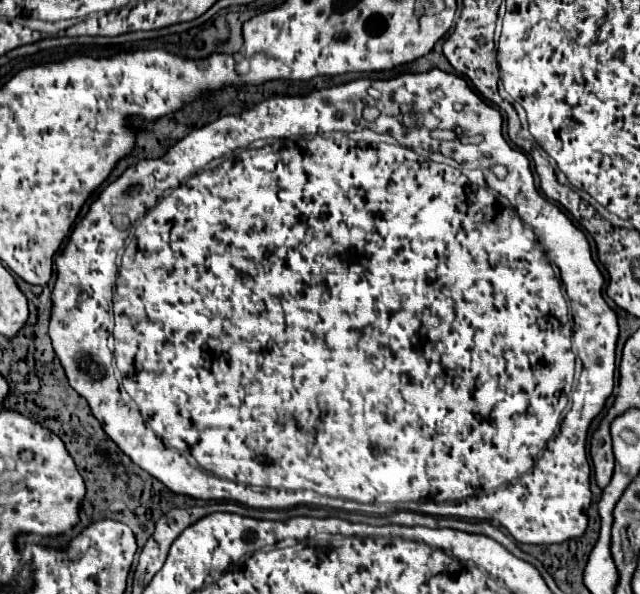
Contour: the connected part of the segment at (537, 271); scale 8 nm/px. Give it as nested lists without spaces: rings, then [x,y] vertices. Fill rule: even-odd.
[[[433,69],[429,73],[412,73],[405,72],[399,74],[393,78],[380,80],[380,79],[368,79],[359,78],[348,83],[333,86],[330,88],[324,88],[320,90],[314,90],[305,95],[274,95],[255,105],[253,109],[249,111],[243,111],[241,115],[227,115],[227,117],[221,117],[213,123],[207,123],[195,131],[191,131],[187,137],[183,137],[181,141],[177,141],[163,157],[159,159],[145,159],[145,161],[139,161],[137,165],[129,167],[117,181],[109,183],[101,195],[97,197],[97,201],[89,207],[89,213],[83,217],[83,221],[75,227],[75,231],[71,233],[71,239],[65,247],[65,251],[55,259],[55,265],[57,265],[57,281],[55,281],[55,287],[53,287],[53,311],[51,311],[51,323],[49,323],[49,337],[53,341],[53,349],[67,373],[67,379],[69,379],[69,385],[81,395],[87,399],[93,415],[99,419],[101,427],[105,429],[105,433],[119,445],[119,449],[133,461],[137,463],[143,471],[147,471],[149,475],[157,477],[165,487],[169,487],[171,491],[175,493],[183,493],[183,495],[189,495],[193,499],[207,499],[207,501],[235,501],[235,503],[243,503],[243,505],[249,505],[249,507],[261,507],[261,509],[287,509],[287,507],[293,507],[293,505],[308,505],[315,507],[329,507],[329,509],[337,509],[347,512],[360,512],[360,513],[391,513],[395,509],[409,509],[409,511],[419,511],[423,513],[423,503],[431,505],[429,507],[429,515],[437,515],[437,517],[463,517],[463,519],[475,519],[475,521],[489,521],[489,523],[497,523],[501,527],[505,527],[519,543],[533,543],[533,545],[549,545],[549,543],[563,543],[563,541],[569,541],[569,539],[575,539],[575,537],[581,537],[585,531],[587,531],[587,509],[591,505],[591,467],[589,467],[589,459],[587,459],[587,449],[585,449],[585,443],[587,443],[587,433],[589,433],[589,427],[593,423],[593,419],[603,411],[605,402],[611,393],[613,393],[613,387],[615,387],[615,345],[617,345],[617,335],[619,335],[619,325],[617,325],[617,315],[615,311],[605,303],[605,299],[601,297],[601,289],[603,289],[603,275],[597,267],[597,263],[593,261],[593,253],[591,253],[591,247],[589,246],[589,241],[585,237],[585,233],[581,229],[577,229],[573,225],[573,221],[553,203],[549,203],[545,197],[539,195],[539,191],[535,189],[535,183],[533,183],[533,173],[529,169],[529,159],[513,149],[505,137],[503,137],[503,117],[497,109],[493,109],[491,105],[487,105],[469,85],[463,77],[457,77],[457,75],[451,75],[451,73],[443,73],[439,69]],[[401,104],[408,104],[414,108],[419,108],[419,111],[430,112],[436,115],[440,119],[440,124],[438,128],[449,129],[458,125],[463,129],[463,133],[469,136],[481,135],[484,140],[481,141],[476,148],[462,148],[460,151],[453,151],[451,157],[454,158],[456,162],[463,165],[466,168],[480,168],[484,174],[484,179],[488,187],[477,187],[477,185],[471,185],[469,179],[465,175],[461,175],[459,171],[455,171],[453,167],[447,167],[447,165],[441,165],[441,163],[431,163],[431,161],[423,161],[421,155],[417,155],[413,149],[403,147],[399,144],[387,144],[387,143],[377,143],[375,145],[368,144],[368,147],[359,145],[350,139],[345,134],[349,133],[347,127],[353,127],[353,125],[345,125],[345,117],[349,115],[355,115],[357,123],[355,127],[361,125],[361,115],[359,113],[351,113],[351,111],[363,111],[365,105],[374,107],[400,107]],[[492,165],[503,165],[507,167],[509,175],[505,179],[499,179],[495,174],[490,171]],[[115,215],[127,215],[129,217],[129,227],[127,229],[119,229],[113,221]],[[119,251],[123,251],[123,259],[121,259],[121,265],[117,267],[117,255]],[[549,261],[553,261],[559,269],[561,269],[561,281],[555,277],[553,273],[553,267]],[[563,287],[565,287],[566,294],[570,300],[571,311],[573,311],[573,331],[571,331],[571,323],[569,323],[569,311],[567,311],[567,303],[565,303],[565,295],[563,295]],[[107,299],[111,299],[113,303],[113,315],[115,315],[115,327],[113,331],[109,331],[109,309],[107,309]],[[571,333],[573,333],[573,343],[577,347],[577,353],[583,361],[583,371],[581,371],[581,377],[579,377],[579,385],[571,397],[573,401],[573,407],[571,411],[565,415],[561,427],[559,427],[565,405],[569,401],[569,395],[572,392],[572,385],[575,375],[575,360],[576,355],[571,349]],[[113,359],[123,375],[123,387],[125,391],[129,393],[129,397],[135,401],[135,409],[133,407],[123,407],[119,405],[119,383],[115,379],[115,371],[113,371]]]

